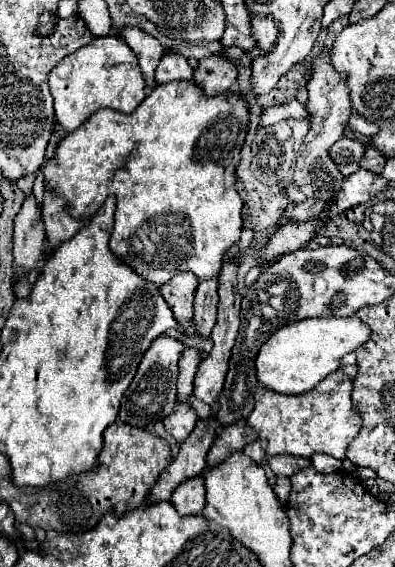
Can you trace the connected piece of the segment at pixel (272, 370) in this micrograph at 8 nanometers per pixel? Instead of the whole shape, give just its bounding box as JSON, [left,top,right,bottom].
[257,317,371,395]

